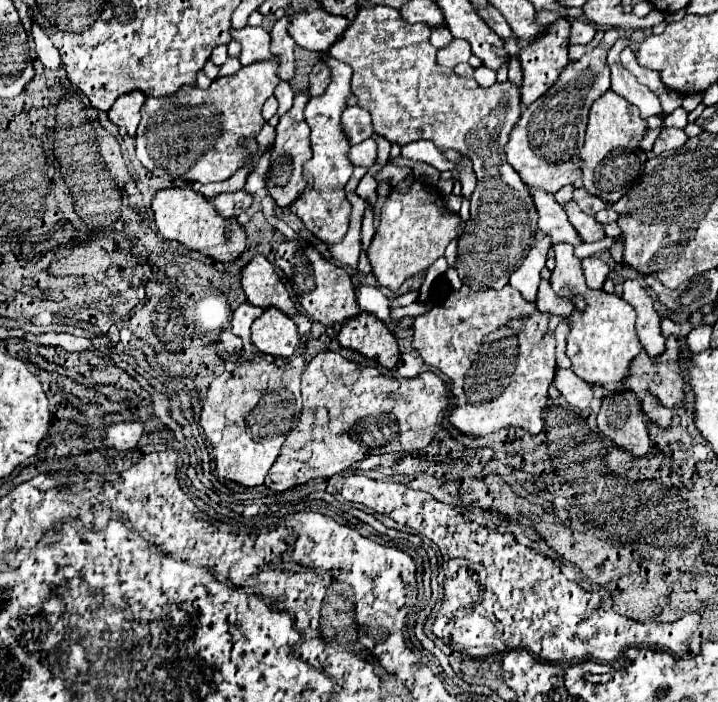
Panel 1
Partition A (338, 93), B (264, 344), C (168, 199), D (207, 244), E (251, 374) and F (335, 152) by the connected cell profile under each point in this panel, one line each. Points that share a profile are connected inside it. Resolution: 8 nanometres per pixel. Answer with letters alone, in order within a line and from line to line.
A F
B
C D
E

